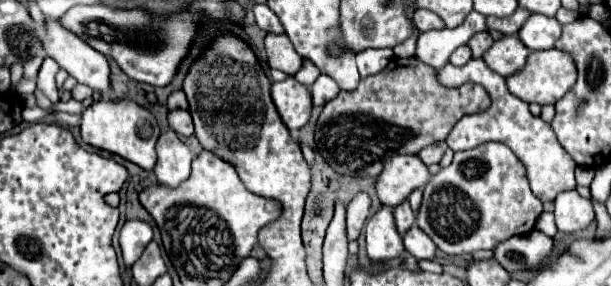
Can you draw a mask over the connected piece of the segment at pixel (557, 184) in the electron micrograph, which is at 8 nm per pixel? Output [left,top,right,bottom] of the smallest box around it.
[436,58,576,202]

